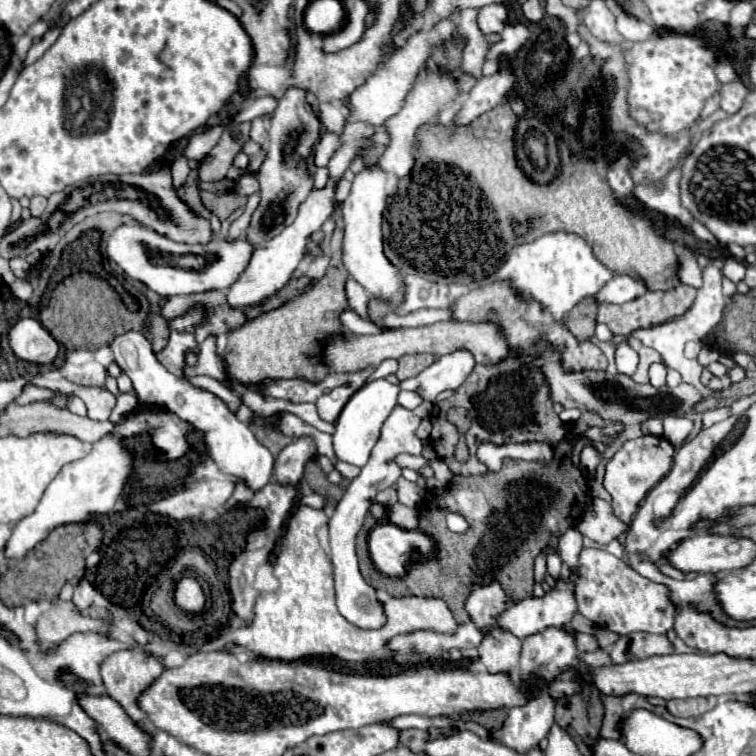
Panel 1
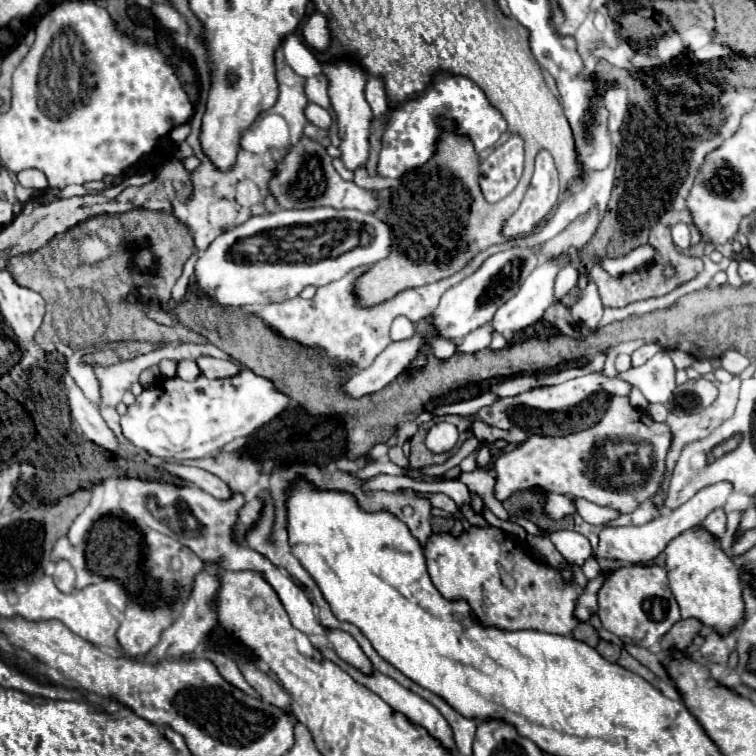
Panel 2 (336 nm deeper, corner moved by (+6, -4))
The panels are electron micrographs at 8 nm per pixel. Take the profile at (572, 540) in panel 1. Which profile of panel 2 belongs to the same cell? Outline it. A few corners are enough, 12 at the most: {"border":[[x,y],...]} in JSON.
{"border":[[574,530],[550,534],[570,564],[582,566],[592,556],[588,538]]}

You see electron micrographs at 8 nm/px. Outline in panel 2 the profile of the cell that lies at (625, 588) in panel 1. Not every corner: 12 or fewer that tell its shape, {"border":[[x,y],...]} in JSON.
{"border":[[634,564],[598,590],[602,626],[642,648],[680,610],[666,568]]}

